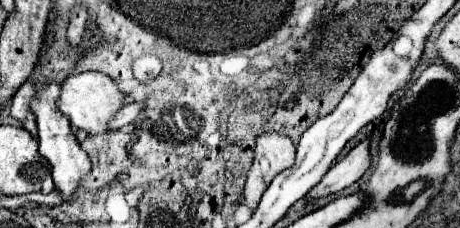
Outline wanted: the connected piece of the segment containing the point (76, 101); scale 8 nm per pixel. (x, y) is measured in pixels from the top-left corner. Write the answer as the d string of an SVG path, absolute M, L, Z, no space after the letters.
M85 71L85 73L77 73L67 77L61 83L61 95L57 99L57 109L69 117L71 127L73 129L83 129L91 135L97 133L105 133L107 131L107 121L121 109L123 105L123 93L119 91L117 83L113 79L109 79L103 73L93 73L93 71Z

